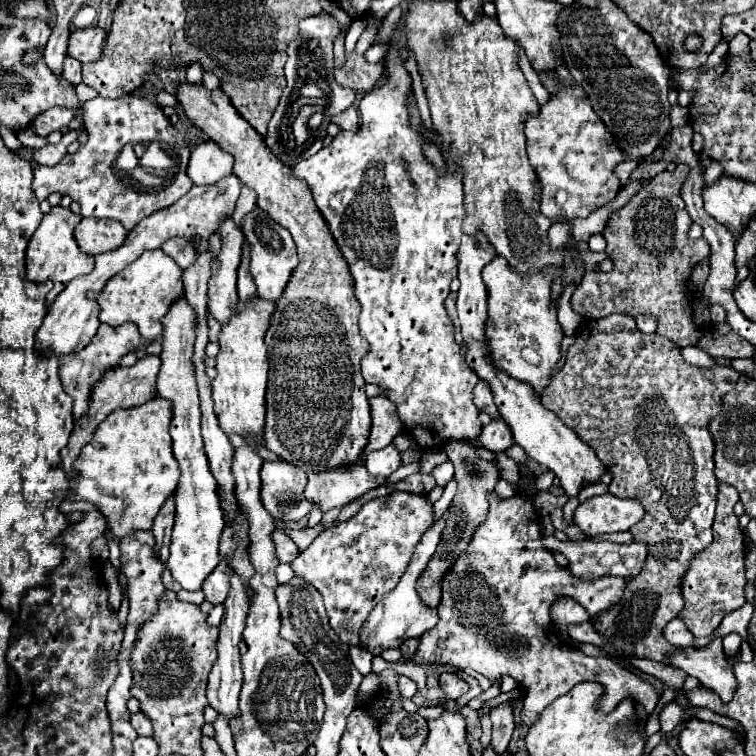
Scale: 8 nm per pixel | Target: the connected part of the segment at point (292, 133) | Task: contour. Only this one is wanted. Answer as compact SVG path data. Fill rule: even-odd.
M325 14L311 16L301 20L297 38L287 46L287 86L273 112L273 118L269 120L269 132L263 140L267 148L289 168L293 168L301 160L307 160L319 148L323 148L329 120L355 102L355 92L349 88L341 88L333 76L333 42L339 32L341 26L335 18L329 18ZM317 112L323 114L323 122L319 128L311 130L309 118Z

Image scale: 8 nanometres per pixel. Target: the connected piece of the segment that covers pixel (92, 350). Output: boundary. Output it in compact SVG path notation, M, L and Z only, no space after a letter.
M101 324L95 338L81 352L77 352L73 356L61 356L59 358L61 384L63 384L65 392L73 398L73 416L75 418L79 418L81 414L87 412L89 392L91 392L93 384L103 376L103 372L107 372L109 368L115 368L121 356L137 350L139 346L141 346L141 336L139 336L139 330L133 324L121 324L117 328Z

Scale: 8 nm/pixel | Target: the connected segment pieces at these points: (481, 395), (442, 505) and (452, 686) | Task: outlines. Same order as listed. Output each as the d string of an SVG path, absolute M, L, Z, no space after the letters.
M479 382L479 384L475 386L475 390L473 390L473 402L475 402L475 406L477 406L479 410L483 410L483 412L491 414L491 418L501 418L501 416L499 416L499 412L497 412L497 408L495 408L493 394L489 392L487 384Z
M451 480L451 482L447 484L443 496L433 504L433 520L437 520L437 516L443 516L443 514L447 512L453 496L455 496L455 480Z
M449 672L441 676L441 686L443 686L445 696L447 696L447 698L451 698L451 700L461 698L461 696L463 696L463 694L469 690L469 684L467 684L465 680L461 680L459 676L449 674Z

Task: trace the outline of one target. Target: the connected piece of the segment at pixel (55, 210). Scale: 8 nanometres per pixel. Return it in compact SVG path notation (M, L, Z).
M53 206L49 214L43 216L43 222L39 224L37 232L33 234L33 238L29 240L29 248L27 248L27 280L31 282L53 282L51 292L47 294L47 308L55 302L55 298L65 290L65 286L77 278L77 276L85 276L93 270L93 256L85 254L79 250L75 238L73 238L73 228L79 224L81 216L73 214L69 208L61 208L61 206Z

